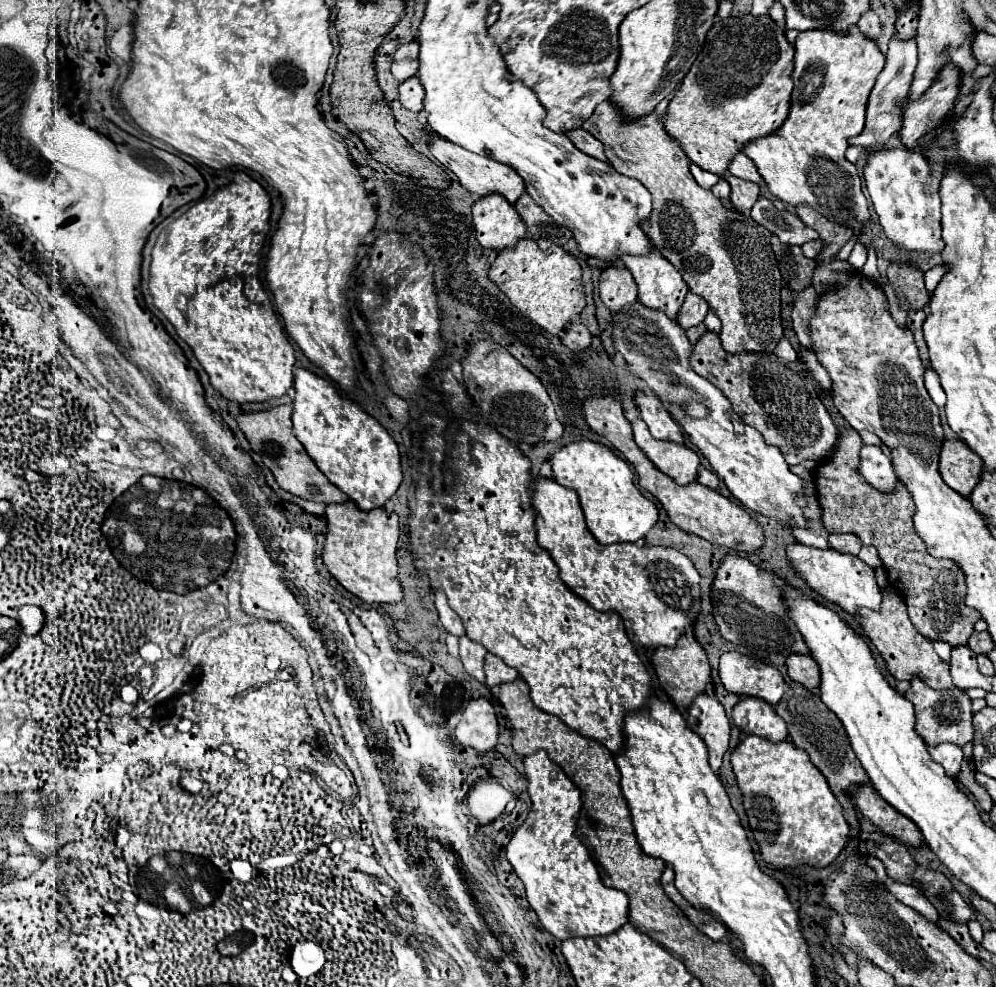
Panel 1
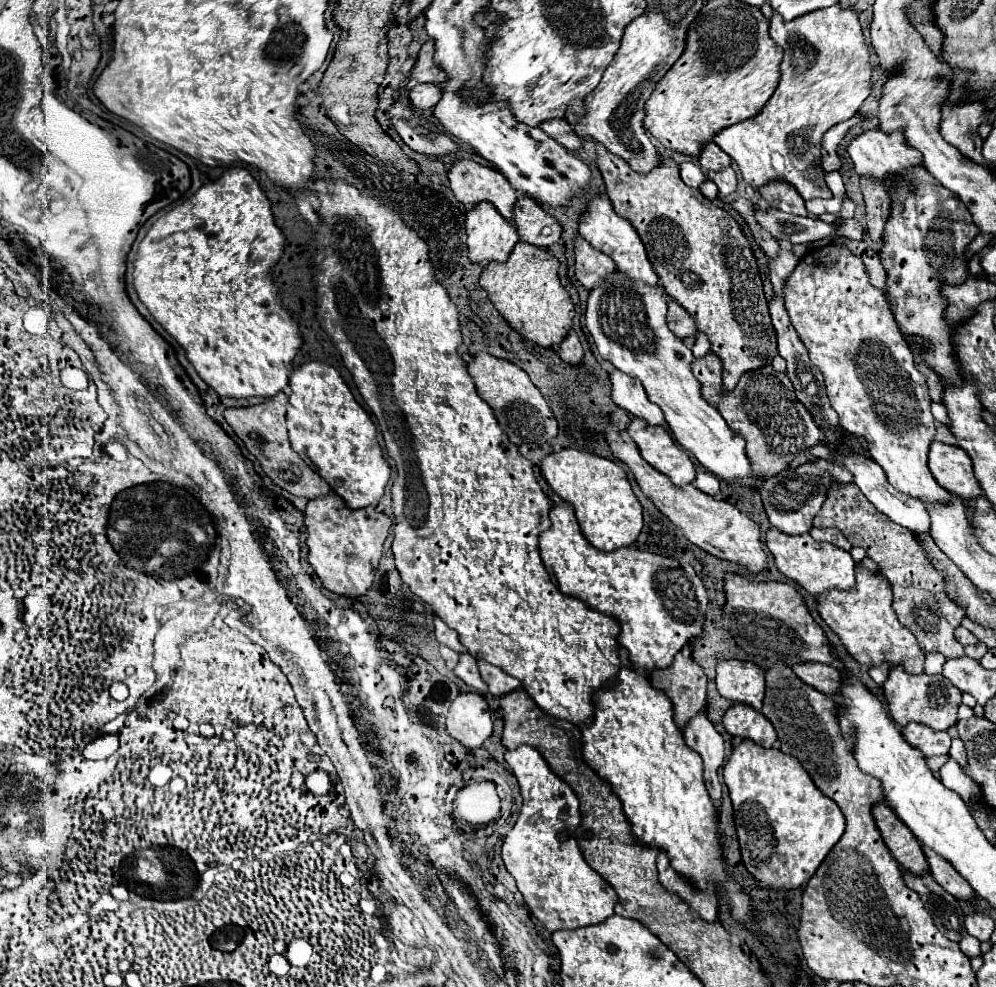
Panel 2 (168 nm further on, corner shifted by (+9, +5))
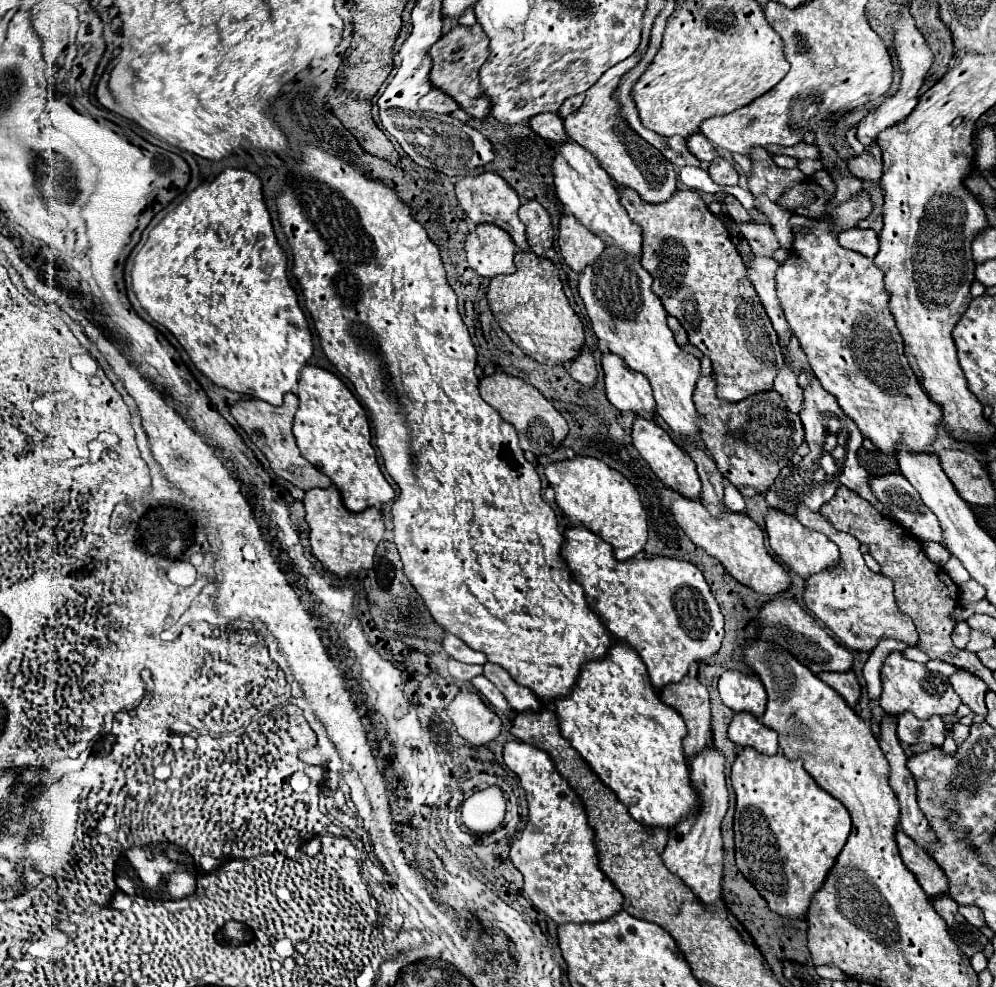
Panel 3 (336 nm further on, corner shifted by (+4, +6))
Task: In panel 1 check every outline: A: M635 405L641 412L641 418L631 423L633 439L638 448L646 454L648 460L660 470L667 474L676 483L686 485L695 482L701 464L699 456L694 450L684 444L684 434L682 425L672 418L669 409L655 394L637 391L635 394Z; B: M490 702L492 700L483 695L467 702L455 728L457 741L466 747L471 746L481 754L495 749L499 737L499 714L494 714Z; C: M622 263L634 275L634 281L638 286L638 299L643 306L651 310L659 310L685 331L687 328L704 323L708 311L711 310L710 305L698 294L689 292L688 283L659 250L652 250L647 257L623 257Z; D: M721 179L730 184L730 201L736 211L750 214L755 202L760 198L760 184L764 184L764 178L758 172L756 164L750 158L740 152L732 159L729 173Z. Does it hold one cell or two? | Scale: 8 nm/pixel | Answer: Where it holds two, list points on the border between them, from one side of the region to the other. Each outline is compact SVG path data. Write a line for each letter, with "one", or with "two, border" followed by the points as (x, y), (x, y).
A: two, border (641, 418), (654, 437), (683, 444)
B: one
C: two, border (688, 290), (678, 310), (677, 322)
D: two, border (729, 173), (744, 179), (759, 184)

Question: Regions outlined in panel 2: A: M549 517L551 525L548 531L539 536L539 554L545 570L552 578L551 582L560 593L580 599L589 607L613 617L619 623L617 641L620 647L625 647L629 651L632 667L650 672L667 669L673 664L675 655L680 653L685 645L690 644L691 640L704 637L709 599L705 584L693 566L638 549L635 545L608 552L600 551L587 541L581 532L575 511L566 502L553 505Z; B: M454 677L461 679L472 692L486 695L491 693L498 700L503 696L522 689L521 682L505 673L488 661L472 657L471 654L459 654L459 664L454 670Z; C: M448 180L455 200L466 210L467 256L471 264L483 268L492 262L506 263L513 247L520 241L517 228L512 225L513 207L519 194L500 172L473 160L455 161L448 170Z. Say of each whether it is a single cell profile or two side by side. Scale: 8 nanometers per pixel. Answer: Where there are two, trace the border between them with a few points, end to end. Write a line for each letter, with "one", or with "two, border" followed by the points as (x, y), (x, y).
A: one
B: two, border (477, 660), (478, 673), (487, 685), (489, 692)
C: two, border (466, 212), (479, 203), (487, 201), (506, 220), (511, 222)

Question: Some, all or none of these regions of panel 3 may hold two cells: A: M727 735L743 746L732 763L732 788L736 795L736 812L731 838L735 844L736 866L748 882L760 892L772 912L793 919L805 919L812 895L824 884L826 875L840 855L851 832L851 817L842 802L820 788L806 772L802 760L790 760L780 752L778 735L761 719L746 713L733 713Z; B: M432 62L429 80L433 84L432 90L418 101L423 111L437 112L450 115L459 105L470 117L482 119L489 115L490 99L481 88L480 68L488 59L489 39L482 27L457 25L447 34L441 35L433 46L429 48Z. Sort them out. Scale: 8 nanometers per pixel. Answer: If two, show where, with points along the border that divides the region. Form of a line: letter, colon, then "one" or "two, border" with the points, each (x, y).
A: two, border (744, 747), (750, 746), (766, 754), (779, 752)
B: two, border (433, 87), (444, 91), (459, 104)

